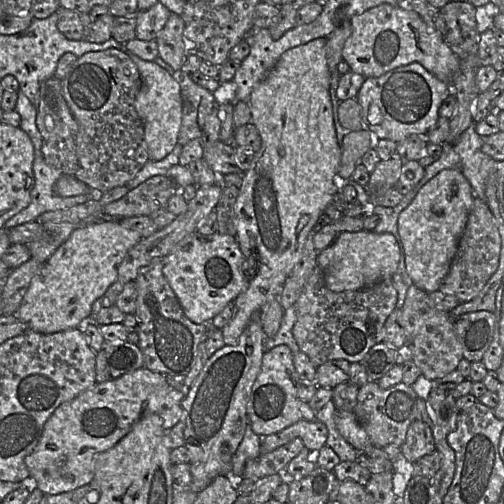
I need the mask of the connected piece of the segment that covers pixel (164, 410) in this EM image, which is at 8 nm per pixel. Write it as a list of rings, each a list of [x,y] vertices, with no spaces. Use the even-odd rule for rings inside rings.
[[[146,367],[139,368],[133,372],[124,374],[113,380],[96,382],[88,389],[78,394],[75,398],[60,404],[54,412],[49,416],[44,424],[40,439],[34,448],[34,450],[25,457],[25,464],[29,470],[29,482],[32,487],[36,487],[44,494],[55,495],[70,490],[76,489],[91,482],[94,477],[94,457],[96,454],[104,452],[113,447],[121,438],[123,438],[139,421],[143,416],[149,416],[151,414],[159,415],[163,419],[163,428],[166,431],[170,431],[181,419],[183,414],[182,401],[185,394],[178,389],[171,386],[167,380],[167,377],[161,373],[149,370]]]

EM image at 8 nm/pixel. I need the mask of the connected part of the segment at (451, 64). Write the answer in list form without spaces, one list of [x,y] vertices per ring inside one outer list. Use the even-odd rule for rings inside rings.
[[[388,3],[370,8],[351,18],[351,34],[344,44],[342,58],[348,63],[352,72],[365,78],[379,77],[398,67],[417,62],[441,81],[451,82],[460,64],[458,56],[445,42],[444,35],[428,26],[416,12],[391,6]]]

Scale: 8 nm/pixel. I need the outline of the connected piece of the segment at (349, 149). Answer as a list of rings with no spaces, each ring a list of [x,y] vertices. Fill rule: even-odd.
[[[363,129],[348,132],[342,141],[338,175],[350,179],[362,156],[371,148],[370,133]]]

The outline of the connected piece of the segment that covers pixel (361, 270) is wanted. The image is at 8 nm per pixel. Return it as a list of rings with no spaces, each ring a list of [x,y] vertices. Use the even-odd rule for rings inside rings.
[[[366,230],[339,233],[335,241],[317,254],[317,266],[323,273],[326,287],[333,292],[360,290],[391,279],[400,259],[400,249],[391,233]]]

